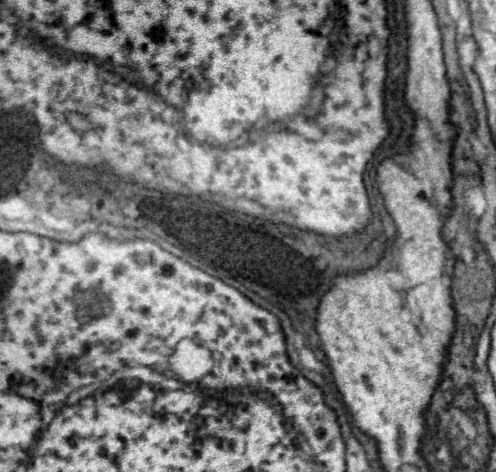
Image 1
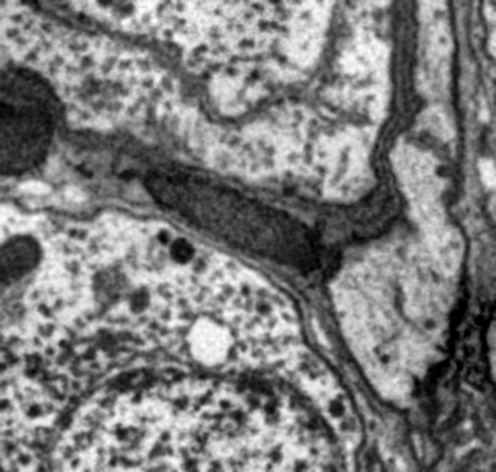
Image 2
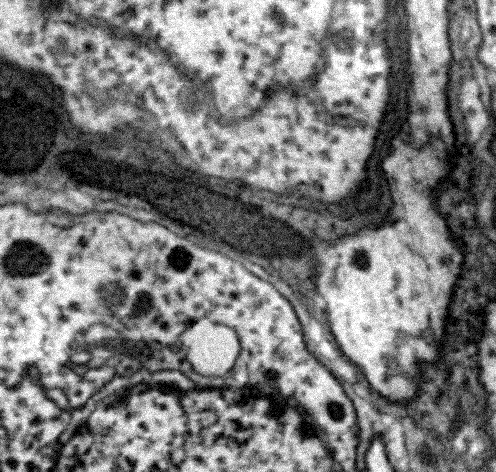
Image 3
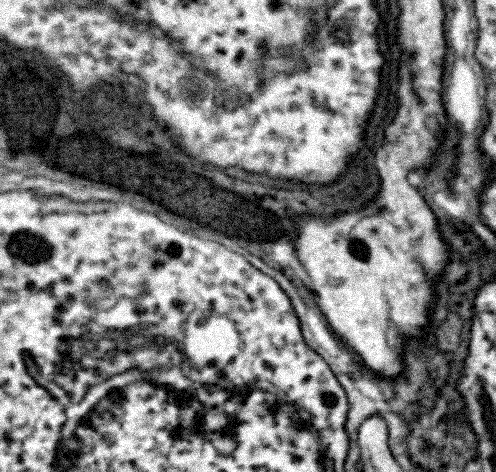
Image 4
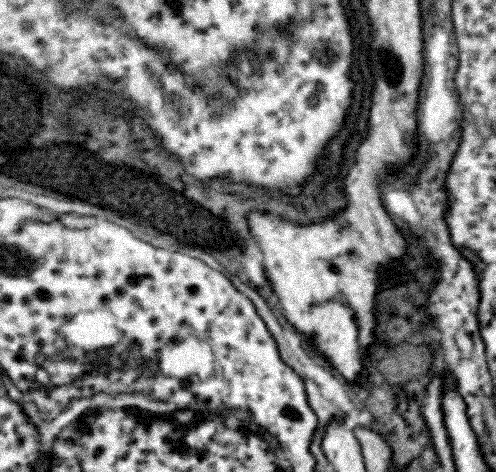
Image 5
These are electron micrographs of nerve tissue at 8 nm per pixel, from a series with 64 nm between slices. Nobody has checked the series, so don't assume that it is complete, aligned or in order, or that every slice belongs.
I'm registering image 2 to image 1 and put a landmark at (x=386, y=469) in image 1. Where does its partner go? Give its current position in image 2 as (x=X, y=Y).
(x=407, y=448)

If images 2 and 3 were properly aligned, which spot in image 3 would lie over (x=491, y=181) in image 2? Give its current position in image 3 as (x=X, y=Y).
(x=493, y=187)

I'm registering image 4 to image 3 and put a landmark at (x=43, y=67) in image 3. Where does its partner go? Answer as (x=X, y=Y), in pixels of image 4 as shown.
(x=42, y=58)

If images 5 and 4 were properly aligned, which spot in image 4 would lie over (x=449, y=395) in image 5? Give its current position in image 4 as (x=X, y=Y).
(x=475, y=370)

